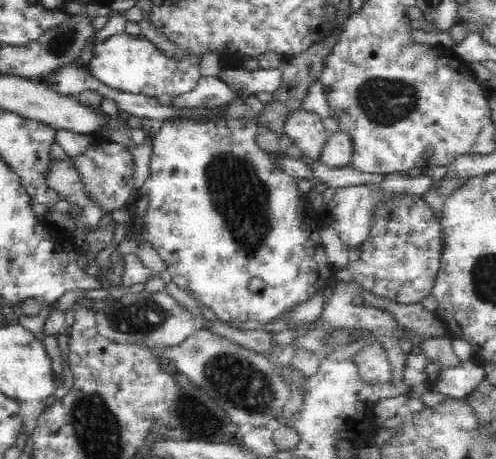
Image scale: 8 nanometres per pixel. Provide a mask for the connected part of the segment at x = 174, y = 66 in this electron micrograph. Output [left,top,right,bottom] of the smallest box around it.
[86,32,201,97]

